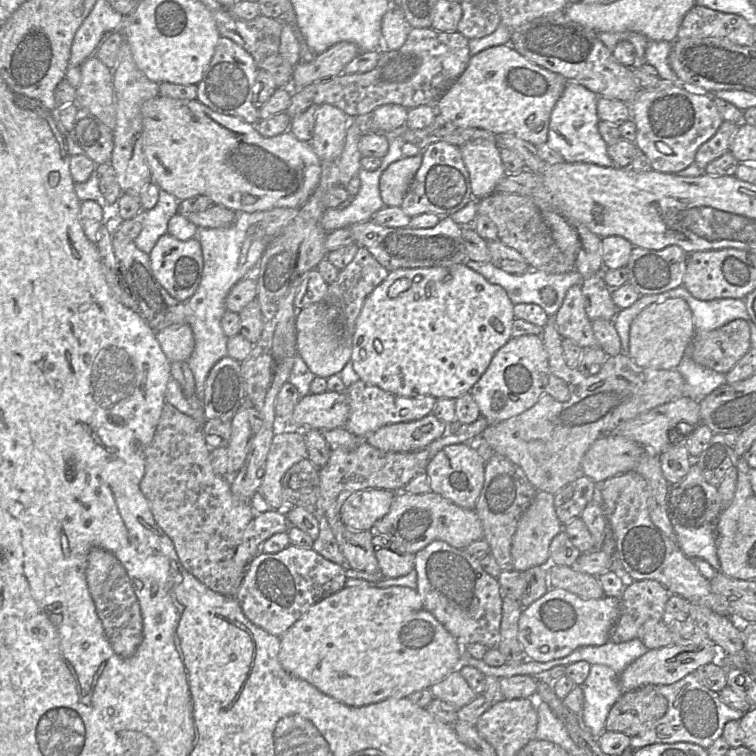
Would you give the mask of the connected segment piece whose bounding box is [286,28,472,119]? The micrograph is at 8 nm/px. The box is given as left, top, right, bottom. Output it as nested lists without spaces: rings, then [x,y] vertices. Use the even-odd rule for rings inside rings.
[[[412,28],[400,49],[380,53],[373,70],[366,73],[341,73],[295,90],[286,113],[293,119],[312,105],[331,104],[340,108],[350,119],[354,119],[386,104],[398,104],[407,109],[437,104],[465,71],[472,57],[468,42],[459,32]]]

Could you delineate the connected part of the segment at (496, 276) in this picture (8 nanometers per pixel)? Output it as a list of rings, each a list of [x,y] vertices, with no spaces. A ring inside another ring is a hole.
[[[468,261],[466,265],[481,274],[491,284],[501,286],[513,305],[537,304],[545,313],[554,318],[561,307],[565,295],[570,287],[581,284],[581,274],[573,269],[563,274],[549,274],[538,270],[529,270],[522,275],[509,274],[496,267],[492,262]],[[550,287],[556,292],[556,301],[547,305],[541,298],[543,289]]]

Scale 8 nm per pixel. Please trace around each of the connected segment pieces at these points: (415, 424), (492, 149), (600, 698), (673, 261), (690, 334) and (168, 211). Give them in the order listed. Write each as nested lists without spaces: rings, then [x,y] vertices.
[[[434,414],[420,420],[385,425],[365,436],[365,441],[384,452],[420,450],[448,432],[448,425]]]
[[[472,142],[460,147],[470,177],[473,199],[479,201],[495,192],[498,183],[507,175],[500,157],[500,149],[493,142]]]
[[[591,665],[589,676],[581,687],[584,706],[580,719],[591,735],[599,737],[605,730],[610,710],[623,694],[619,674],[605,665]]]
[[[678,246],[662,250],[633,247],[628,264],[628,283],[642,295],[656,295],[683,285],[688,254]]]
[[[680,298],[654,303],[643,309],[632,321],[629,332],[628,355],[643,368],[658,370],[676,369],[695,335],[690,307]]]
[[[163,189],[159,190],[156,205],[146,210],[142,229],[133,242],[136,247],[149,254],[157,240],[167,233],[169,220],[178,212],[180,200]]]

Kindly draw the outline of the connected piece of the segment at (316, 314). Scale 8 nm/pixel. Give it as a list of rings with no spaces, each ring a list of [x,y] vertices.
[[[326,301],[311,304],[297,311],[297,354],[302,357],[309,370],[316,376],[328,378],[339,373],[351,361],[352,337],[345,336],[340,327],[339,311]]]

